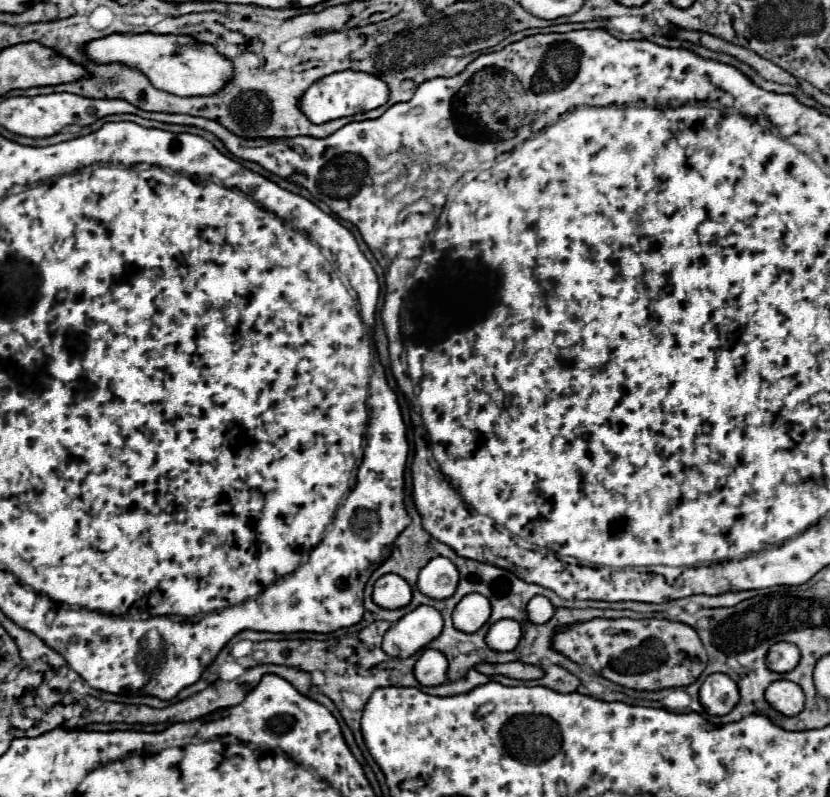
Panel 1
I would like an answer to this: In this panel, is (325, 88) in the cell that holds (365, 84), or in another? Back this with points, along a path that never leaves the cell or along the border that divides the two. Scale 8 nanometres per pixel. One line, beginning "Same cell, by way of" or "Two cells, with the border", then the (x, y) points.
Same cell, by way of (333, 80)

